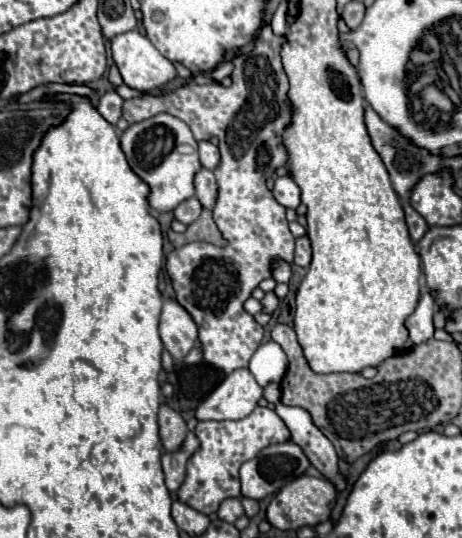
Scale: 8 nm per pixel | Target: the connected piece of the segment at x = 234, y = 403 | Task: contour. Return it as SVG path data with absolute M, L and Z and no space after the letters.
M238 368L196 408L196 420L246 418L262 398L262 388L248 368Z

